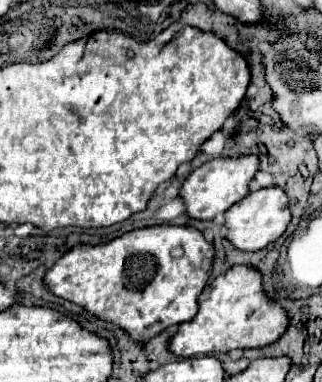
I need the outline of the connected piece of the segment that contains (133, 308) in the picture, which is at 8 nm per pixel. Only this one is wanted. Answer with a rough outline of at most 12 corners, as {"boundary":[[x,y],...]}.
{"boundary":[[192,226],[78,244],[46,286],[146,342],[198,312]]}

